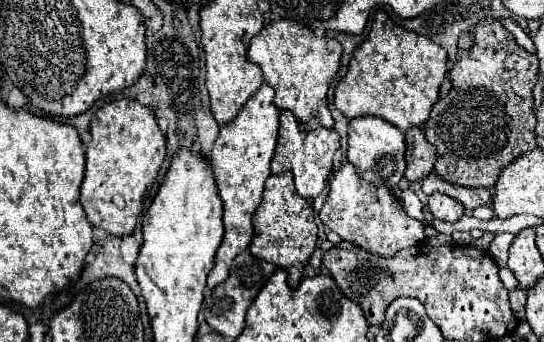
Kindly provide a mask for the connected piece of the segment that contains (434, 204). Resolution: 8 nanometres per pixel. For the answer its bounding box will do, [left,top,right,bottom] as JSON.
[428,192,463,222]

